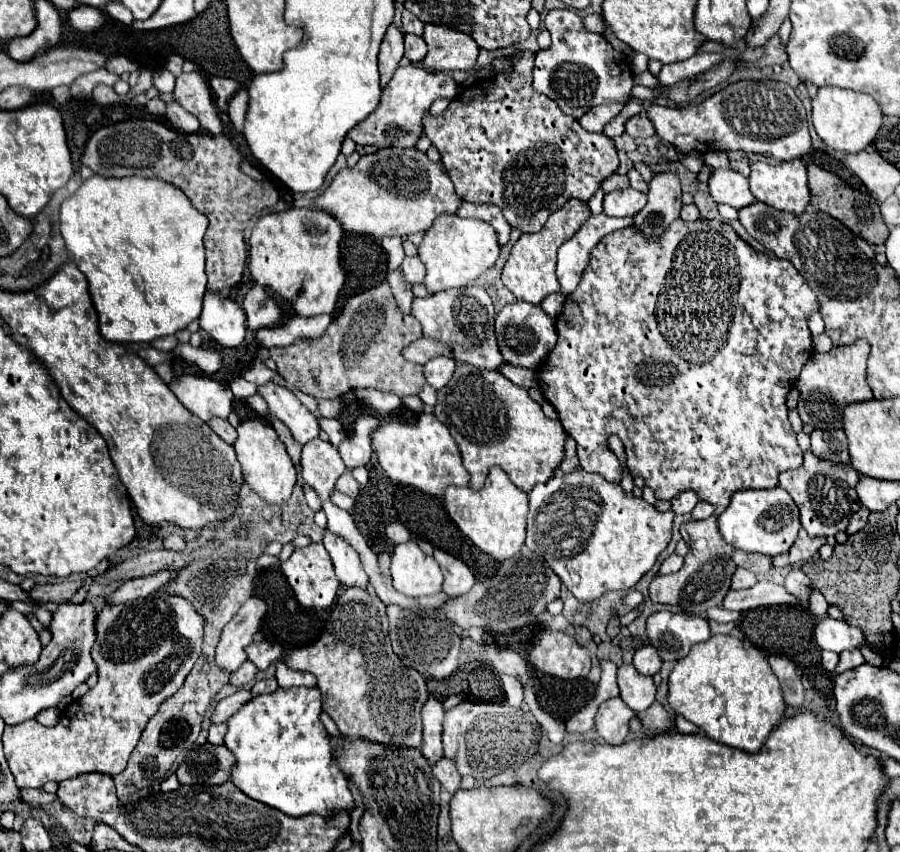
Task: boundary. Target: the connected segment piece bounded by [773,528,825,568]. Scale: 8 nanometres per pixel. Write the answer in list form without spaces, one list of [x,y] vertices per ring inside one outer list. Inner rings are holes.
[[[801,528],[795,544],[785,554],[773,558],[773,566],[783,568],[783,566],[797,566],[797,564],[809,562],[823,544],[825,544],[825,538],[809,538],[807,532]]]

